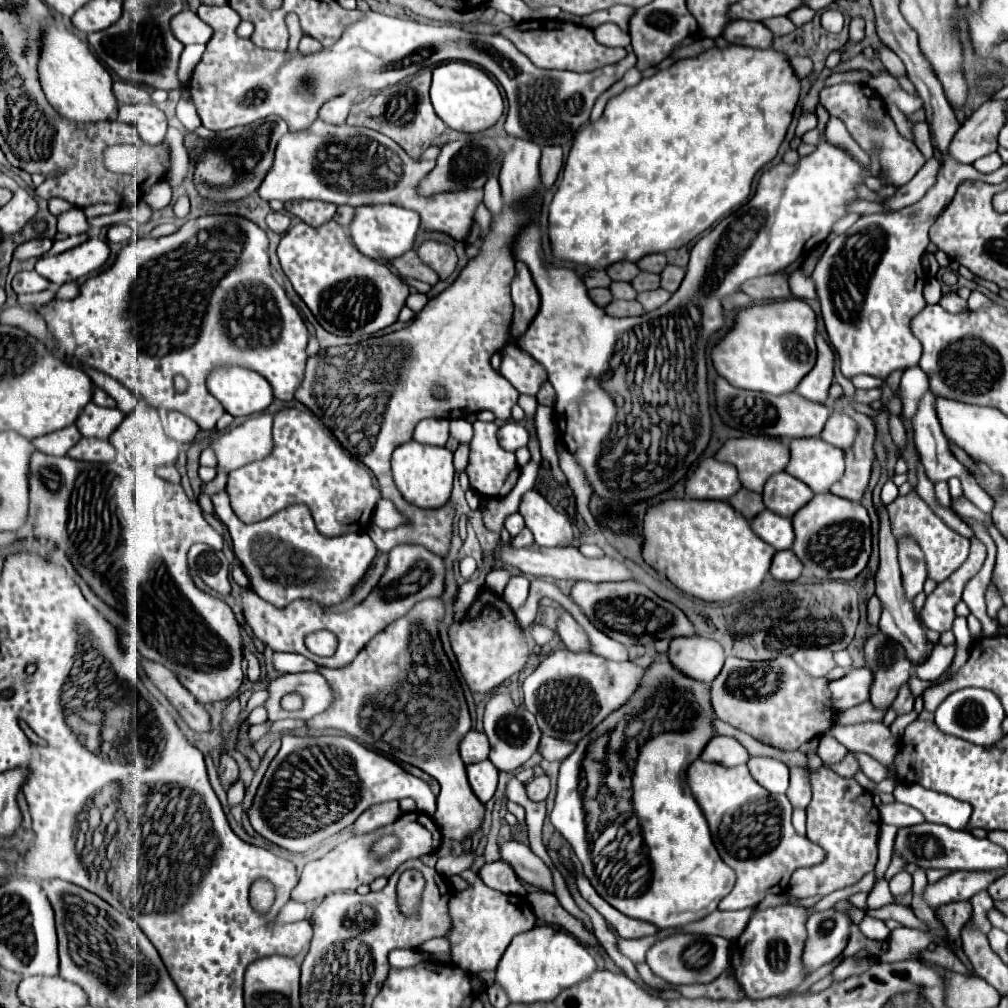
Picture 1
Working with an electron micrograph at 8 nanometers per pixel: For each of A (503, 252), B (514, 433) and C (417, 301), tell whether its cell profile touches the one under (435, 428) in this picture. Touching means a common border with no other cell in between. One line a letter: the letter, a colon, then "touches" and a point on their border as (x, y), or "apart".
A: touches (428, 418)
B: apart
C: apart

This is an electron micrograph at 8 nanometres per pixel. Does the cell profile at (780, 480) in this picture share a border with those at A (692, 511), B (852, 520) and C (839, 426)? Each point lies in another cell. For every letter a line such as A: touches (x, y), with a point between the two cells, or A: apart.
A: apart
B: touches (802, 506)
C: apart

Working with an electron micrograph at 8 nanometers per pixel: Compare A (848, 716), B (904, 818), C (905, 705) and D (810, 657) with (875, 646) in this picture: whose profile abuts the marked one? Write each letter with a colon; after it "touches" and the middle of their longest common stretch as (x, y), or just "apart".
A: touches (875, 707)
B: apart
C: touches (898, 692)
D: apart

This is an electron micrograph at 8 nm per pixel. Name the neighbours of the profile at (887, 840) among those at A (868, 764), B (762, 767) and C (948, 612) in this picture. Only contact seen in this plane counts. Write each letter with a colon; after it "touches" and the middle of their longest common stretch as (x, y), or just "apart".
A: apart
B: apart
C: apart

